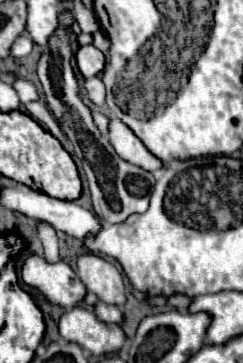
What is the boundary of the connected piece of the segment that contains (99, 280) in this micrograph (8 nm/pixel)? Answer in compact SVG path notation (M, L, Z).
M87 253L77 257L77 277L83 281L89 293L95 293L101 301L123 305L125 303L125 285L123 277L115 265L105 261L99 255Z

